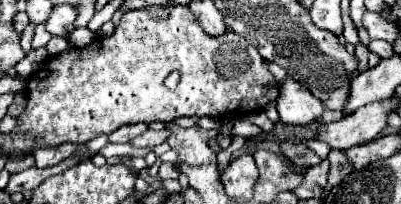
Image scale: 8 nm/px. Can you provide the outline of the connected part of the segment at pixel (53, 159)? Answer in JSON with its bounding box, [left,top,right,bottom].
[32,144,76,168]

